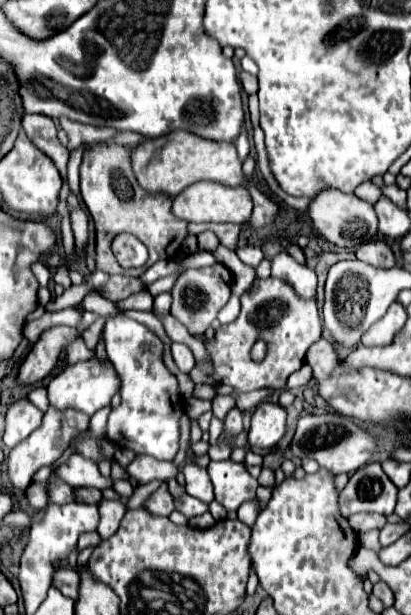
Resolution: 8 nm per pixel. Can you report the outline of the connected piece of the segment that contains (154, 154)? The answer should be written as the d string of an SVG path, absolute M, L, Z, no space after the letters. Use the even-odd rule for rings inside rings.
M175 131L165 137L147 139L133 149L131 159L133 159L133 169L139 185L143 185L143 189L147 189L149 193L163 191L175 197L185 187L197 181L217 181L227 187L239 187L247 183L241 171L241 159L233 143L203 139L187 131Z

